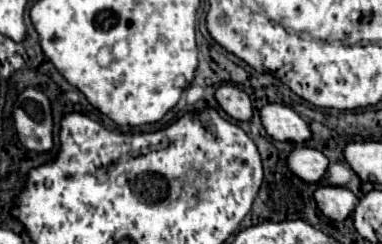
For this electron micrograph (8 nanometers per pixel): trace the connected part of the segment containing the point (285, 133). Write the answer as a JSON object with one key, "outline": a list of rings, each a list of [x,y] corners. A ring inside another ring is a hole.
{"outline":[[[265,105],[261,109],[261,121],[267,133],[277,141],[305,143],[311,139],[309,125],[293,109],[285,105]]]}

